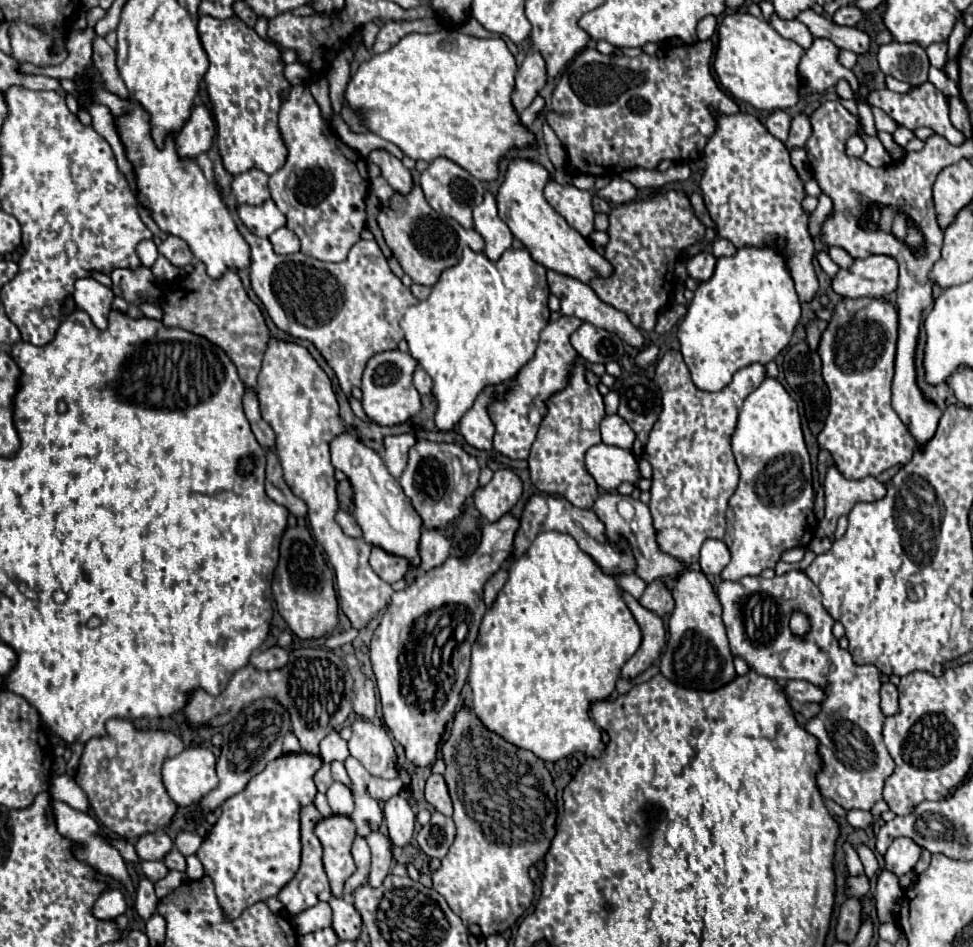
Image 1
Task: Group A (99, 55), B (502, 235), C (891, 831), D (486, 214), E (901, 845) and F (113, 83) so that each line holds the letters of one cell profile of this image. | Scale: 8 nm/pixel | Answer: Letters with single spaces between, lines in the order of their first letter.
A F
B D
C
E

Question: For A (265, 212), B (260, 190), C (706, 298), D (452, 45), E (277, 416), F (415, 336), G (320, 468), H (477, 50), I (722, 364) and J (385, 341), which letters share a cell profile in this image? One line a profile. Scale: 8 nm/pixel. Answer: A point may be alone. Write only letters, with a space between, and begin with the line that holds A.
A
B
C I
D H
E G
F
J

